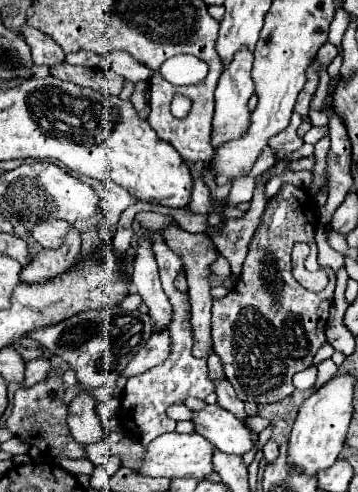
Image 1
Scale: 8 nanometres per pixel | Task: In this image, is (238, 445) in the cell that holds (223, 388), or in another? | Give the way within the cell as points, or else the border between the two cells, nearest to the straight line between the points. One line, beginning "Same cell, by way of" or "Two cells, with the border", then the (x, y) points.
Two cells, with the border (217, 404), (221, 406), (221, 408), (228, 410), (228, 413), (234, 414), (237, 418), (240, 418), (244, 423), (246, 423)

